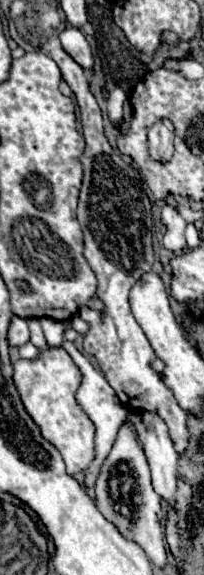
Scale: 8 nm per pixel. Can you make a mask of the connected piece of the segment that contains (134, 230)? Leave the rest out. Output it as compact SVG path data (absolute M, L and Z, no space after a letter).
M49 37L47 43L33 47L25 39L17 39L25 51L41 51L49 55L61 69L63 79L71 85L79 109L81 109L81 123L85 133L85 153L81 157L81 163L85 167L83 187L79 195L79 209L77 219L83 231L83 255L93 269L99 285L97 285L97 299L103 303L103 311L83 307L79 309L79 317L85 319L91 329L85 335L83 347L87 353L93 353L101 365L101 371L105 373L105 379L115 389L119 401L129 407L131 411L157 411L165 423L169 425L169 435L175 443L175 449L181 453L187 447L187 427L185 419L187 413L179 407L175 401L175 395L161 383L161 375L151 369L151 361L155 359L153 349L149 347L149 341L141 329L141 325L135 321L129 305L129 291L141 279L143 273L151 271L153 267L153 247L151 247L151 233L153 233L153 211L151 201L145 193L141 175L133 161L121 157L113 151L109 145L105 133L103 133L103 117L101 109L89 89L89 83L85 79L83 67L77 65L71 55L61 47L59 37Z

